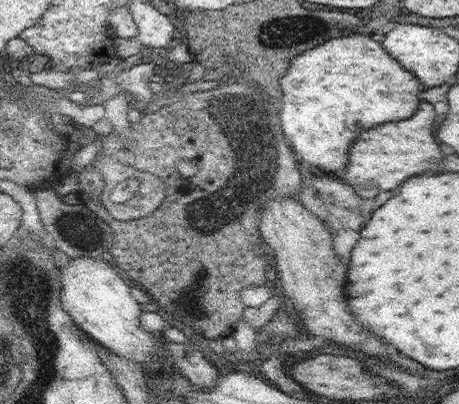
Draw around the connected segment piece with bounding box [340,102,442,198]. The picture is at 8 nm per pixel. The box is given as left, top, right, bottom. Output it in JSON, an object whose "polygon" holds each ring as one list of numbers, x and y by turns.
{"polygon":[[420,102,416,114,408,120,400,120,396,124,378,124,362,130,362,134,352,142,348,150,350,162,346,164,346,176,343,174,340,177,354,188,358,196,368,198,376,196,382,190,392,190,394,186,400,186,410,176,434,170,434,162,442,164,442,150,432,134,434,120,436,114,432,104]]}

